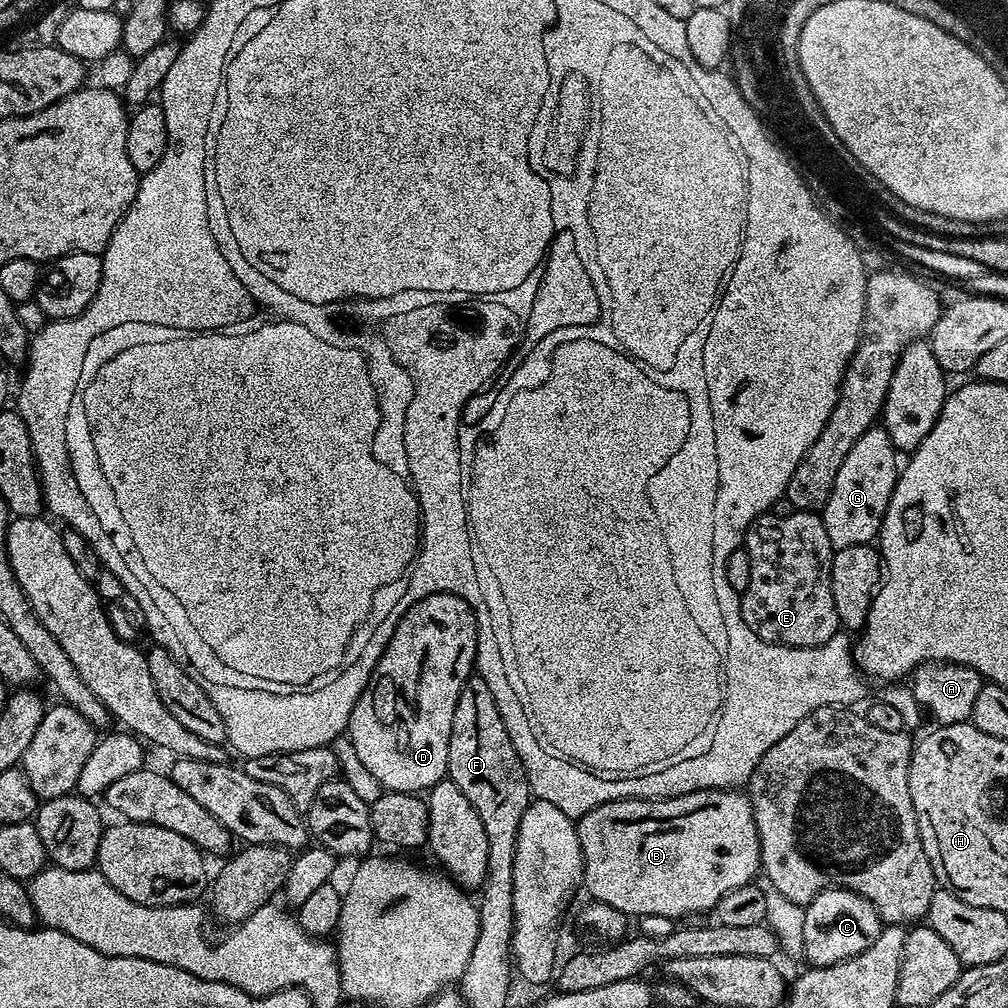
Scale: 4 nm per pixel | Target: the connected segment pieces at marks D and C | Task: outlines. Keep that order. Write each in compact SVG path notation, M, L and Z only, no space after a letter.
M435 592L421 600L413 600L412 605L406 610L404 616L397 624L386 650L380 655L380 661L372 671L372 683L368 689L358 698L354 710L350 714L350 722L346 733L347 739L352 739L352 752L356 760L377 780L381 789L389 792L415 792L417 794L427 793L438 781L445 779L448 774L448 747L450 746L450 730L454 722L454 706L458 706L458 694L462 694L462 686L473 675L476 667L476 614L468 605L463 595L450 592Z
M827 888L824 892L819 892L805 907L804 921L802 922L803 959L808 959L809 965L825 968L854 958L858 954L862 954L862 950L866 950L880 937L881 927L880 915L874 910L874 906L869 900L862 898L858 893L852 892L848 888Z

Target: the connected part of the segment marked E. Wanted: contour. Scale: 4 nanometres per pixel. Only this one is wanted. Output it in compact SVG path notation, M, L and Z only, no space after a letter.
M788 510L785 516L759 516L748 527L742 547L750 556L750 584L740 596L742 622L762 638L778 646L813 648L830 642L841 631L838 610L832 593L832 553L830 537L826 534L823 519L815 512Z

